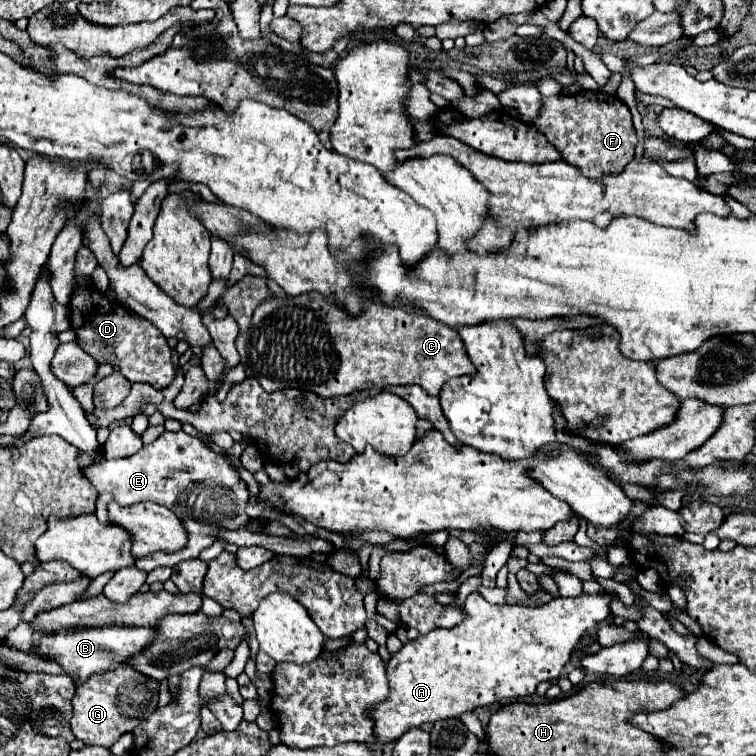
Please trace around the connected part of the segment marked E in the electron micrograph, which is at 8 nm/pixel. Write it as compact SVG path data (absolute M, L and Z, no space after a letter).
M162 432L154 442L142 446L142 450L138 454L132 454L128 458L120 458L120 460L102 460L98 464L88 466L86 470L86 478L92 482L92 486L102 494L108 492L112 494L112 498L120 504L120 506L132 506L136 502L156 502L160 506L166 506L168 510L172 510L188 530L190 536L190 544L188 550L182 550L180 554L150 554L148 558L140 558L136 562L138 568L150 572L158 566L176 566L182 560L188 558L196 558L204 548L212 546L212 542L218 540L218 534L224 530L238 530L242 526L248 524L248 514L244 514L244 508L248 504L248 486L236 478L232 484L224 484L224 472L234 472L222 458L214 458L212 450L204 446L204 442L200 442L200 438L188 436L186 432Z

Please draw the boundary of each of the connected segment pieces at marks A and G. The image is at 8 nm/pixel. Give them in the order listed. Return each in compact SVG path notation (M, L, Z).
M472 592L466 598L464 614L466 618L452 628L436 628L416 640L404 644L396 652L388 666L388 682L392 686L392 698L384 706L376 706L376 736L380 742L390 742L400 738L412 726L422 726L424 722L436 722L446 718L458 718L474 708L502 702L508 698L520 698L536 692L542 680L556 680L562 666L570 660L574 646L580 638L604 622L610 612L610 602L616 594L580 594L576 598L554 598L544 606L520 606L520 604L490 604L480 592Z
M120 666L104 674L94 674L76 688L76 696L72 698L72 734L86 744L110 748L124 732L132 732L156 710L158 692L160 682L138 672L132 666Z

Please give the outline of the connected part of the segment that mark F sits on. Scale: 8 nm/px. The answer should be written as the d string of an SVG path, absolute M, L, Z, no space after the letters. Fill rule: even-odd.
M586 92L544 98L540 114L532 124L562 152L568 164L578 166L582 174L588 174L590 178L624 170L624 166L634 158L634 148L638 144L628 106L620 100L608 102L600 96L588 98Z

